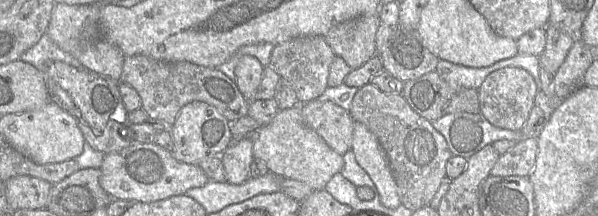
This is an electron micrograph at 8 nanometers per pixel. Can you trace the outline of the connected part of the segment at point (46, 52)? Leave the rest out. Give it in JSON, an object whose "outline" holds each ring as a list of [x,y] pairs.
{"outline":[[[46,33],[34,46],[21,55],[20,60],[33,65],[40,71],[44,71],[54,61],[80,67],[79,62],[70,53],[59,48]]]}

